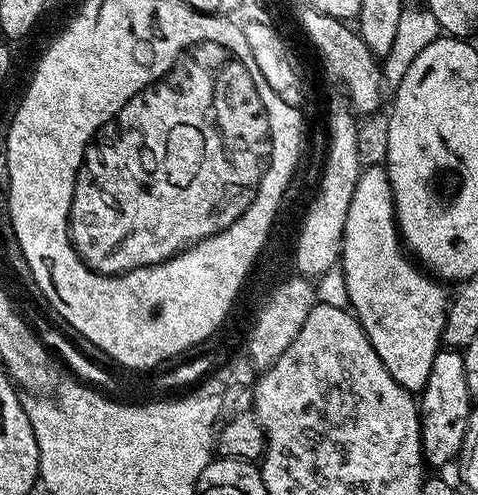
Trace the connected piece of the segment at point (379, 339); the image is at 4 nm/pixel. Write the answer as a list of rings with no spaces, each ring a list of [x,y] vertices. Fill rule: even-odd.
[[[363,166],[356,181],[352,205],[348,205],[348,221],[342,234],[340,270],[348,285],[349,310],[358,318],[368,341],[372,341],[372,349],[376,349],[380,361],[384,361],[384,369],[388,369],[388,373],[392,373],[392,377],[406,391],[421,392],[428,381],[428,369],[432,369],[432,361],[440,349],[448,291],[442,288],[445,286],[435,276],[420,269],[419,264],[404,250],[394,218],[394,198],[386,182],[385,166]]]

